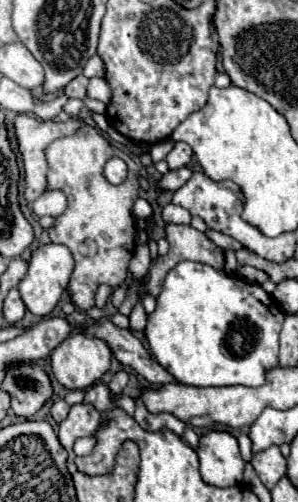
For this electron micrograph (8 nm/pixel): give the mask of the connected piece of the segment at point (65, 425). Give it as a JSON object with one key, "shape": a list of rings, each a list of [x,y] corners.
{"shape":[[[79,403],[79,405],[71,407],[67,419],[61,421],[61,425],[59,425],[59,441],[67,449],[69,461],[75,459],[75,453],[73,453],[75,439],[93,435],[97,431],[99,423],[101,423],[101,413],[95,411],[91,405]]]}

